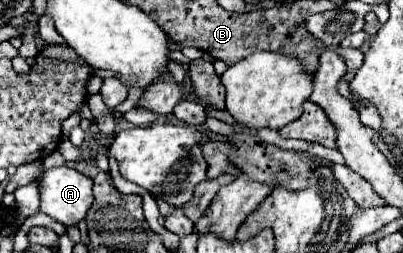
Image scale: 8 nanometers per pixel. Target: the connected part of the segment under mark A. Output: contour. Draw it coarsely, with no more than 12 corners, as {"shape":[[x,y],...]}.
{"shape":[[66,165],[44,171],[40,209],[76,227],[92,205],[92,179]]}

